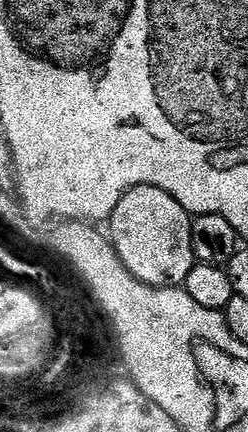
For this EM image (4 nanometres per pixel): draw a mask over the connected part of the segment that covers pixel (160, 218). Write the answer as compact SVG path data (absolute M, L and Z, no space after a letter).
M137 185L117 201L109 220L109 238L125 269L151 287L178 287L195 268L196 257L191 240L192 214L165 189L153 185Z

